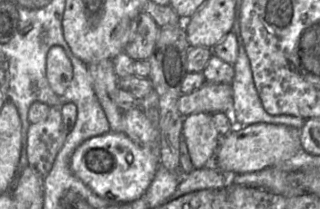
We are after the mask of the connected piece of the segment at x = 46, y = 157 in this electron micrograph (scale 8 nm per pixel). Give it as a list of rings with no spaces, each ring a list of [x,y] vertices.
[[[50,107],[46,120],[31,123],[27,134],[29,166],[43,177],[51,171],[57,155],[63,148],[69,131],[65,128],[59,107]]]

